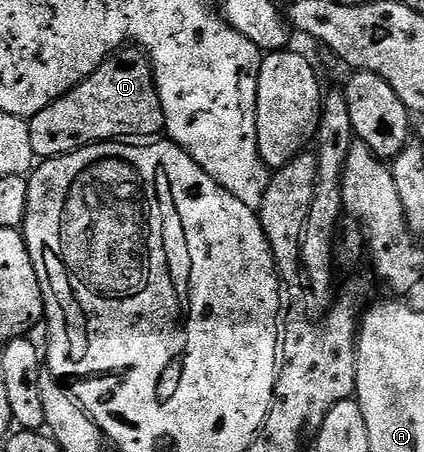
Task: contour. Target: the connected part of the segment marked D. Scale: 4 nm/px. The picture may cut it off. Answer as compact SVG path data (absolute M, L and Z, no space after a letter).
M121 48L116 53L110 55L89 78L83 78L69 94L64 94L55 102L46 107L42 112L38 112L28 122L30 132L30 148L37 159L47 160L57 158L59 154L70 154L74 150L80 150L83 146L90 146L98 142L111 142L113 140L152 140L157 137L156 133L164 130L164 113L160 97L156 91L156 79L152 77L152 63L148 61L143 50L139 48Z

